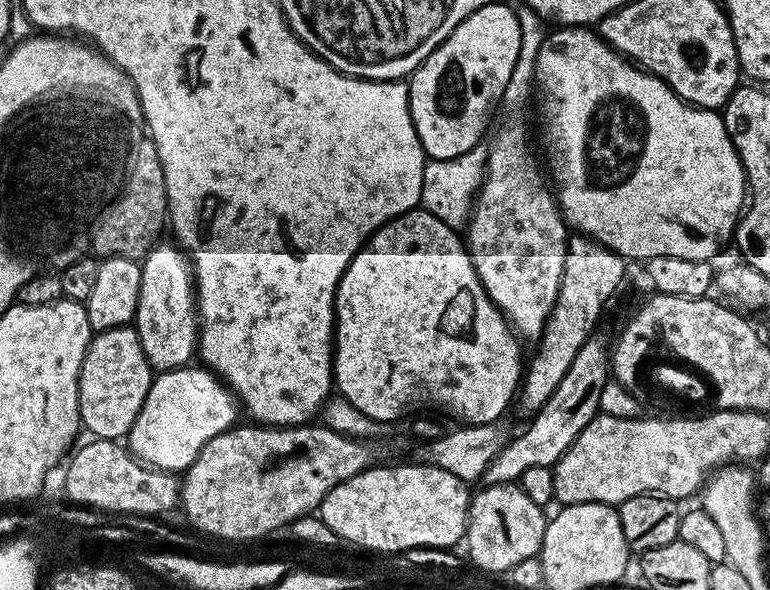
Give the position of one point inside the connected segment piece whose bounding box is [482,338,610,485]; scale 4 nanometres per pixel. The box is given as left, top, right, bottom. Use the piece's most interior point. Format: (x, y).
(575, 403)

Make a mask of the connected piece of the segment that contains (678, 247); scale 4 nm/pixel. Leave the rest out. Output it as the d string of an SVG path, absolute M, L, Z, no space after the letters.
M560 26L552 31L545 35L542 46L538 50L534 80L539 91L541 88L548 95L544 100L544 108L548 111L544 116L544 140L548 143L546 168L550 173L551 183L554 185L556 203L560 205L560 212L564 215L565 221L577 233L592 237L610 251L614 251L632 262L633 260L647 262L651 256L712 260L715 252L727 240L729 243L733 239L742 209L746 204L744 168L740 165L740 156L736 153L731 138L728 137L723 115L716 110L697 108L684 103L659 78L651 76L633 61L625 58L621 53L615 52L591 27Z

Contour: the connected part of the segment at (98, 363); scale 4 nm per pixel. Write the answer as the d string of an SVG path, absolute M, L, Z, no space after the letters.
M125 326L95 333L80 367L81 425L85 429L89 428L97 440L123 441L134 426L134 418L138 418L138 410L142 410L142 402L146 402L146 394L150 394L153 379L154 369L146 362L146 354L142 354L142 342L138 342L135 327Z

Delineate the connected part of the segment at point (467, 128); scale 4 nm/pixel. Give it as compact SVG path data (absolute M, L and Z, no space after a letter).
M490 2L476 8L463 22L418 65L407 81L408 105L414 122L414 130L424 147L425 157L449 160L466 154L477 147L488 128L488 115L506 90L514 62L518 62L518 50L522 46L522 30L518 26L516 8L508 4Z

